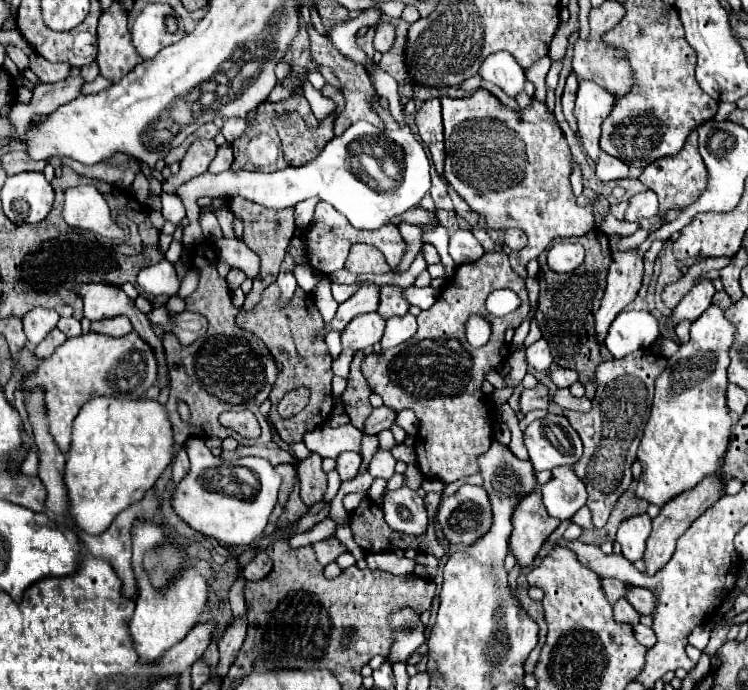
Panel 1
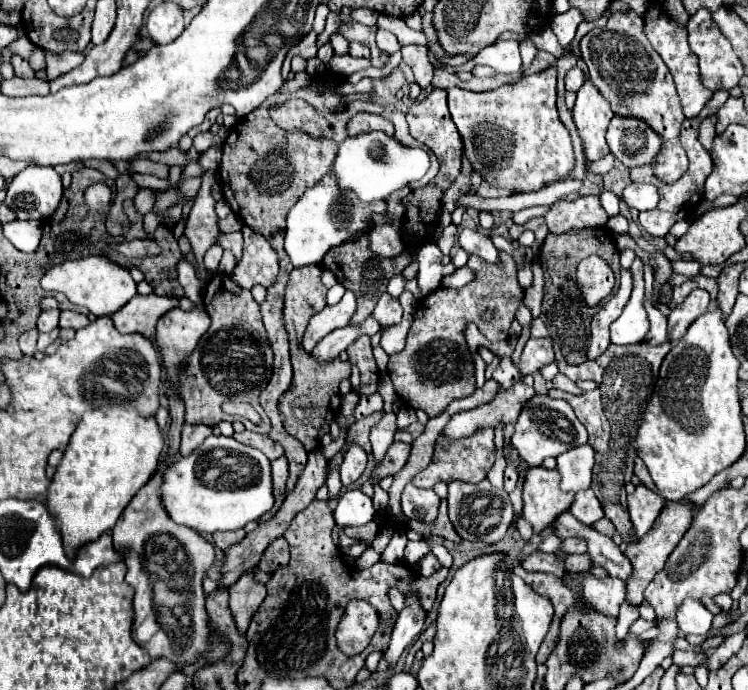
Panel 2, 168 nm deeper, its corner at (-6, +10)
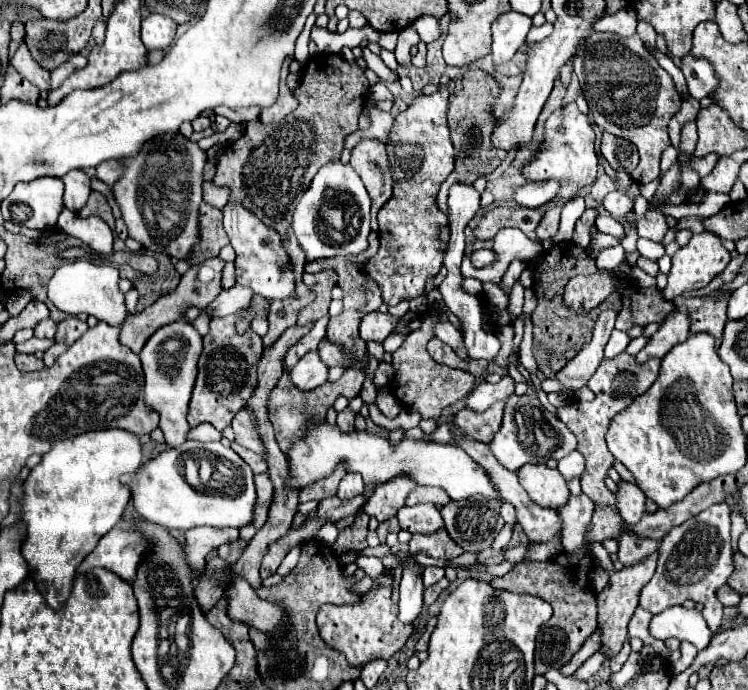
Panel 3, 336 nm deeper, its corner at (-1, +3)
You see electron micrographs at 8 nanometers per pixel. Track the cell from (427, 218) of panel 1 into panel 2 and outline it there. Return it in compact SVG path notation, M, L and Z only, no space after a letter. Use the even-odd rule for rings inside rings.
M324 175L312 189L308 189L298 203L288 213L288 229L286 229L286 243L284 249L294 265L294 269L316 265L322 261L328 249L344 243L352 233L360 231L364 219L374 213L384 213L386 201L376 203L360 203L354 193L340 191L336 179L332 175Z

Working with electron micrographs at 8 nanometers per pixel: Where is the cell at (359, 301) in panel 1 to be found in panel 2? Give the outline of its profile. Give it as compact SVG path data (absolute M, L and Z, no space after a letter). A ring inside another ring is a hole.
M346 291L338 305L326 307L326 309L318 311L310 319L306 335L304 335L304 341L302 341L302 347L310 353L314 349L314 345L316 345L316 341L326 337L334 329L346 327L350 323L352 315L354 315L354 309L356 309L356 295L352 291Z

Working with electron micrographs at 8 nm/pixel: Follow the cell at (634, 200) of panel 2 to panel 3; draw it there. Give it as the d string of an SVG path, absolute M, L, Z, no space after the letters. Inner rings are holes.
M609 192L603 200L601 200L601 206L613 216L613 218L623 218L631 208L633 208L633 202L621 194L621 192Z

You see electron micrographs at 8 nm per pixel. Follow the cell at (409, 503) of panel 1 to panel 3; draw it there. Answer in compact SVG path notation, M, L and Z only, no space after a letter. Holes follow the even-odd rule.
M433 504L403 506L397 512L397 518L401 528L411 534L433 534L443 528L443 518Z

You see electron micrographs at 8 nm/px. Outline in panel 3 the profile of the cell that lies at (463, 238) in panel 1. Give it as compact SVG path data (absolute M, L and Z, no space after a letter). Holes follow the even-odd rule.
M475 250L475 252L471 254L471 264L473 264L475 268L483 268L483 266L491 264L493 260L495 260L495 252L493 252L493 250Z

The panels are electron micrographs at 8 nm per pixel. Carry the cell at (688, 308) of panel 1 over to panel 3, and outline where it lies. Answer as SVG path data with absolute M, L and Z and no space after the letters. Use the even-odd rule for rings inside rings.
M677 310L659 326L659 330L645 344L645 348L635 356L637 364L645 364L651 358L663 358L675 344L681 344L687 336L689 336L689 316Z

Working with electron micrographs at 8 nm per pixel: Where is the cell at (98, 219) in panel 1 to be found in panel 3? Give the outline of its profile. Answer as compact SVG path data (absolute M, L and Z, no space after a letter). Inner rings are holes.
M73 170L63 176L65 182L65 208L71 212L79 212L91 194L91 180L85 172Z

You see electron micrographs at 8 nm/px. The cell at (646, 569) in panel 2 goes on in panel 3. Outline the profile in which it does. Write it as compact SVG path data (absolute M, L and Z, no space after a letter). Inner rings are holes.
M657 552L649 558L645 558L641 564L631 566L631 568L623 568L621 572L611 574L609 584L597 594L597 628L601 630L601 646L599 652L605 654L605 658L613 658L619 654L621 646L627 640L627 624L635 612L635 608L639 606L639 592L641 588L651 580L653 572L655 572L655 562L657 562Z

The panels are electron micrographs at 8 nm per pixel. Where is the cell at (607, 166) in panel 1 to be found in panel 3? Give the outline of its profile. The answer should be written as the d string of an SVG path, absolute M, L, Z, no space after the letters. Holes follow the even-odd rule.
M553 180L547 182L527 182L523 186L517 186L513 192L513 200L527 208L537 208L547 204L559 190L559 184Z

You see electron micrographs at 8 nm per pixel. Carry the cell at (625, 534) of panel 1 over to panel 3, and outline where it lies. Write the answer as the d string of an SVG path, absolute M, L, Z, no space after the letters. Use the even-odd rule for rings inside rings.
M619 482L617 484L617 510L621 514L621 518L627 524L637 524L637 520L641 520L641 516L645 514L645 494L631 482Z

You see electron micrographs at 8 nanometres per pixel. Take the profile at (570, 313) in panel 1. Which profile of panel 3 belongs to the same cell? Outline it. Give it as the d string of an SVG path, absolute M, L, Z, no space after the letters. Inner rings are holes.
M569 242L559 244L559 246L551 248L549 252L545 252L543 264L535 266L533 292L537 296L537 310L531 316L531 320L533 320L533 340L551 350L549 368L553 372L559 372L589 342L589 336L593 334L593 324L595 324L595 320L597 320L601 311L612 309L619 314L622 310L621 300L616 292L612 293L603 304L594 308L591 312L575 312L569 306L565 306L561 294L563 294L569 278L573 278L573 274L595 274L595 272L597 272L595 260L589 260L587 252L583 248L577 248Z

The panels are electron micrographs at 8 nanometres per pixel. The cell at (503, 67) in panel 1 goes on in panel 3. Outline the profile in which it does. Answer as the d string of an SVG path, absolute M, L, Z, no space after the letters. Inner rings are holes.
M515 10L501 14L493 22L493 60L495 64L503 64L513 58L513 54L525 44L529 28L531 28L531 18Z

